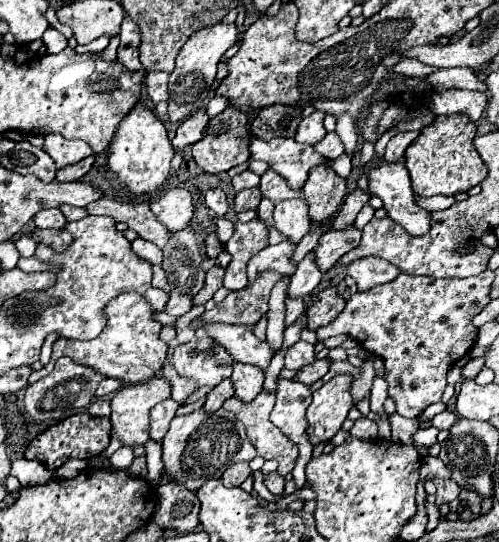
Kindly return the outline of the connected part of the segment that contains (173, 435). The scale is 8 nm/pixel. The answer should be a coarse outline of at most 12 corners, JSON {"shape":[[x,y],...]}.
{"shape":[[219,408],[175,416],[161,446],[171,480],[193,492],[257,456]]}

